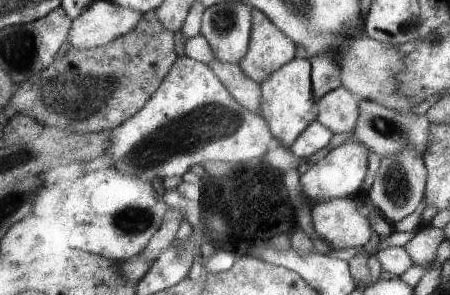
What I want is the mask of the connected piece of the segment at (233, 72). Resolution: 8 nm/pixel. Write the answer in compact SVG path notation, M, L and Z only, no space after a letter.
M215 64L217 74L224 80L233 96L251 112L263 115L262 84L255 82L240 64Z

